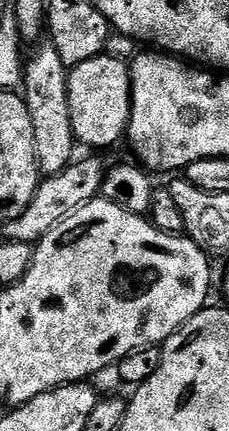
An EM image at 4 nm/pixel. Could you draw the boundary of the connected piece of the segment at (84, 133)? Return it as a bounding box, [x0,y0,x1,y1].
[68,54,132,148]

